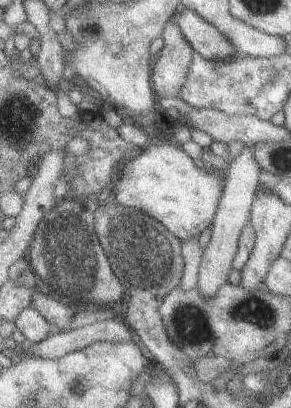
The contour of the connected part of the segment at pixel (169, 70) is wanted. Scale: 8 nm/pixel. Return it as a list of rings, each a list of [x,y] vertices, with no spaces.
[[[175,16],[166,27],[165,33],[163,34],[166,45],[164,49],[162,49],[162,52],[155,56],[153,65],[153,87],[160,98],[181,98],[182,89],[188,82],[193,61],[196,57],[196,51],[192,43],[190,43],[188,37],[184,35],[184,31],[182,31],[182,27],[176,23],[176,19],[178,19],[177,16]]]

